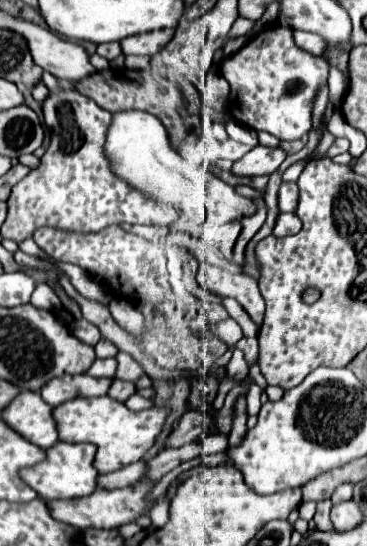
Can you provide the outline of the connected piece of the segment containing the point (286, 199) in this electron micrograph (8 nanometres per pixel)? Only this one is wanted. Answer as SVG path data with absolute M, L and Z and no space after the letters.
M285 182L278 191L278 208L281 213L294 212L298 204L298 186L296 182Z

